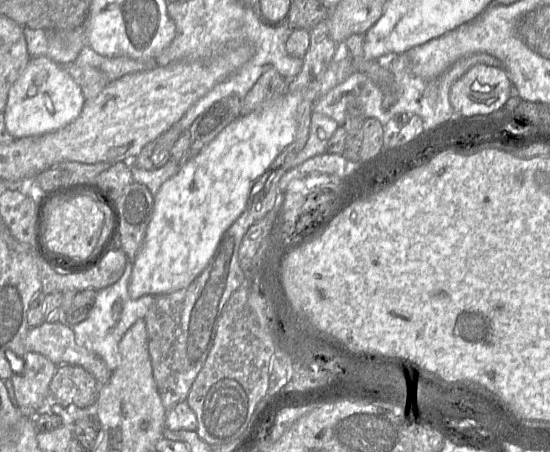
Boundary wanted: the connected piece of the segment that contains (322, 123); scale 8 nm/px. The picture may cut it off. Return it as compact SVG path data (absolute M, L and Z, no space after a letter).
M312 112L307 143L290 162L290 169L325 153L327 143L338 127L338 123L330 117Z

